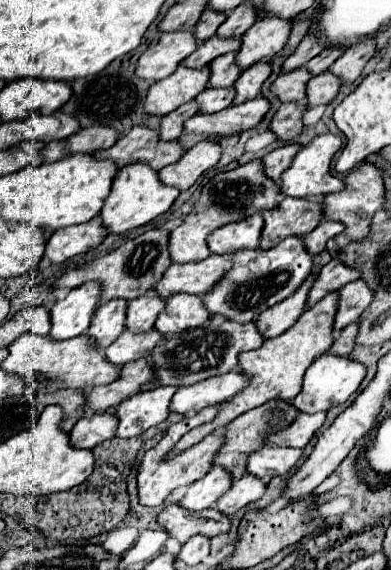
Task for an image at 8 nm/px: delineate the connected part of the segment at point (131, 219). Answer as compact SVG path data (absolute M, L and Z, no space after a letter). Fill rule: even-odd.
M134 163L122 167L116 177L114 177L114 187L110 189L104 207L102 207L102 225L108 233L126 233L130 229L142 227L162 215L164 211L170 209L174 199L178 197L178 189L166 187L158 181L158 175L154 169L150 169L144 163Z

